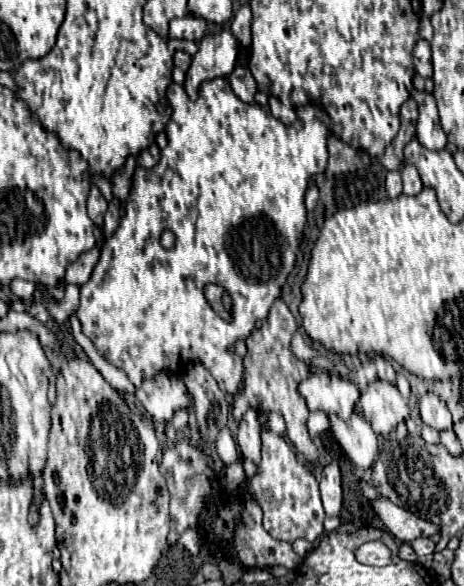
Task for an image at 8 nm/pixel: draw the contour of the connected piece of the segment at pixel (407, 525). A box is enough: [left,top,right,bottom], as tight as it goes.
[369,498,439,542]

